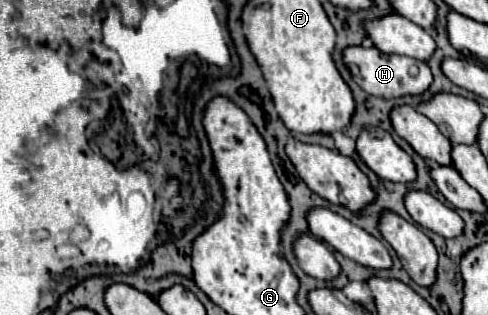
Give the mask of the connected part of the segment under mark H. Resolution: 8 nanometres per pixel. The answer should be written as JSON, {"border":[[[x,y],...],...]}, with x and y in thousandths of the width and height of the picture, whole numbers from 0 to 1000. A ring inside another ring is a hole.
{"border":[[[721,146],[705,159],[705,197],[721,229],[721,248],[734,260],[734,273],[754,292],[758,305],[779,311],[820,311],[820,305],[861,305],[869,298],[885,267],[885,229],[873,197],[840,184],[840,178],[811,178],[811,171],[787,171],[775,152],[750,152],[750,146]]]}

